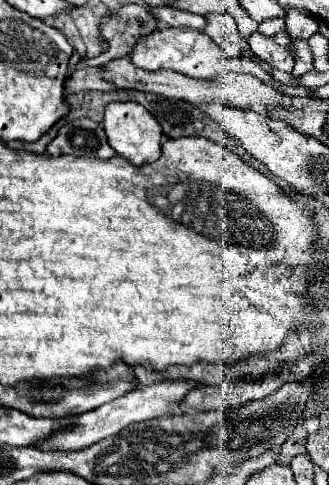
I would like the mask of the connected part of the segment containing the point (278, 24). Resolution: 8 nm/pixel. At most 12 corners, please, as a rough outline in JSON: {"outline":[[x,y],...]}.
{"outline":[[282,18],[260,22],[258,32],[274,36],[286,28]]}

